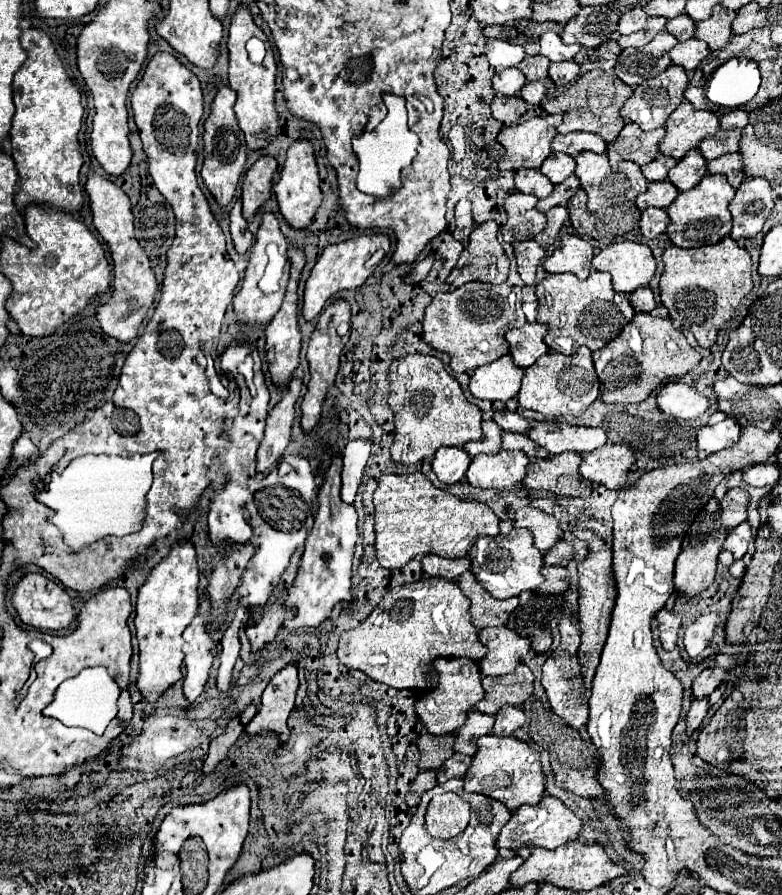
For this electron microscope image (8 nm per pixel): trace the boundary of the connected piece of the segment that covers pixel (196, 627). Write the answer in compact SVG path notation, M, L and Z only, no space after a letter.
M200 613L192 619L192 623L182 633L182 637L184 637L182 651L184 651L184 667L186 667L184 695L192 703L204 691L204 683L208 679L212 661L218 655L218 649L204 627L204 619Z

